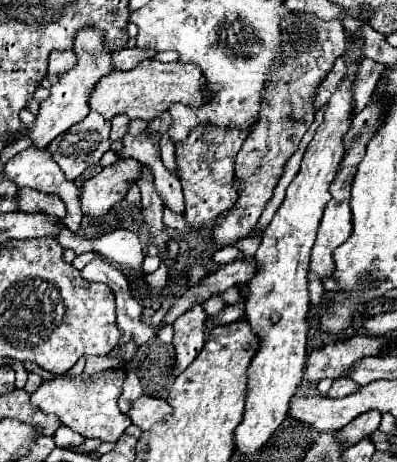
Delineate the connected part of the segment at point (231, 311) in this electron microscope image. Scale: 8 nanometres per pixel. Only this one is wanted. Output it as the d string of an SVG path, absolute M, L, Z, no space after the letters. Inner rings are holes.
M247 288L243 290L243 300L241 300L239 304L235 304L235 306L227 306L227 308L225 308L219 316L215 316L215 318L207 318L207 322L205 322L205 334L209 336L209 330L239 320L239 318L243 316L243 308L245 308L243 302L245 302L245 298L247 298Z

